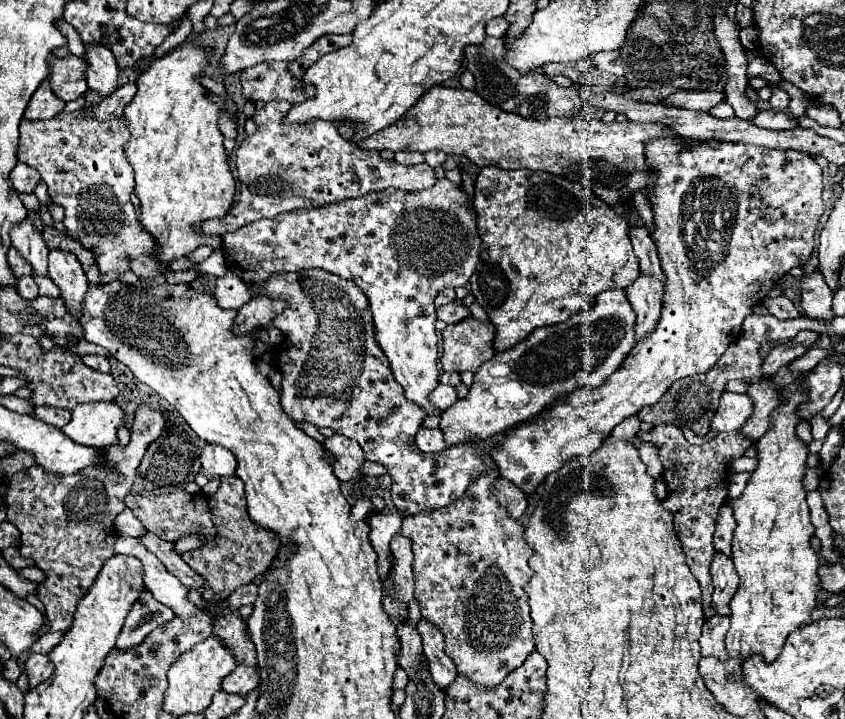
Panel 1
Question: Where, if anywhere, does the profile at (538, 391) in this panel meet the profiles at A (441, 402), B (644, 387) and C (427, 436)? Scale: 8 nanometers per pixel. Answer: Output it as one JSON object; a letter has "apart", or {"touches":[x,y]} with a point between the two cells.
{"A":{"touches":[450,405]},"B":{"touches":[608,377]},"C":{"touches":[442,436]}}

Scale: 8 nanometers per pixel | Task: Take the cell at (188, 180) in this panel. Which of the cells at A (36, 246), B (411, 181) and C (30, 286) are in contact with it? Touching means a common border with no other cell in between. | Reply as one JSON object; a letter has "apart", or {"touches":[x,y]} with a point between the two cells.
{"A":"apart","B":{"touches":[214,217]},"C":"apart"}

